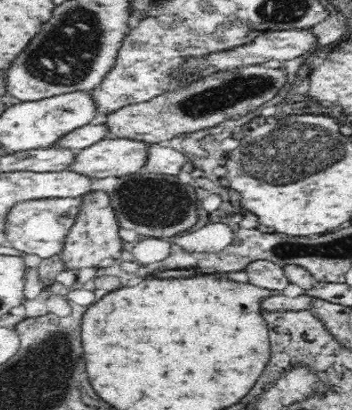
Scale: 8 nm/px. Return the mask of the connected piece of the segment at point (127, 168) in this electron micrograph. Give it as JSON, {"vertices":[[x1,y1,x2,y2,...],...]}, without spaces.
{"vertices":[[109,137,97,144,76,150,69,170,89,178,122,178,143,169,149,144,125,138]]}

